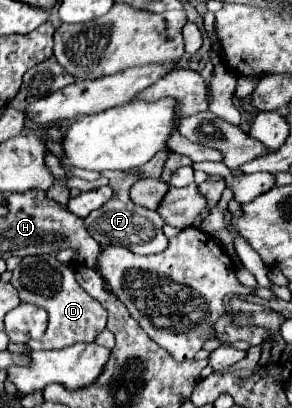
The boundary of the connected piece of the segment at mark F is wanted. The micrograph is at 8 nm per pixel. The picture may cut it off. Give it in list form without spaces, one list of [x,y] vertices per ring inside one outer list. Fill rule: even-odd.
[[[72,168],[69,171],[71,176],[79,177],[87,181],[94,181],[95,179],[103,176],[109,178],[109,186],[113,186],[113,198],[93,210],[87,218],[85,218],[85,226],[87,226],[87,232],[101,244],[115,244],[115,242],[121,242],[123,246],[127,248],[137,248],[139,254],[159,254],[167,248],[167,236],[163,234],[163,218],[153,212],[153,210],[145,210],[143,206],[137,206],[131,202],[129,198],[129,186],[137,182],[137,174],[131,174],[131,172],[125,171],[103,171],[93,172],[80,168]]]

